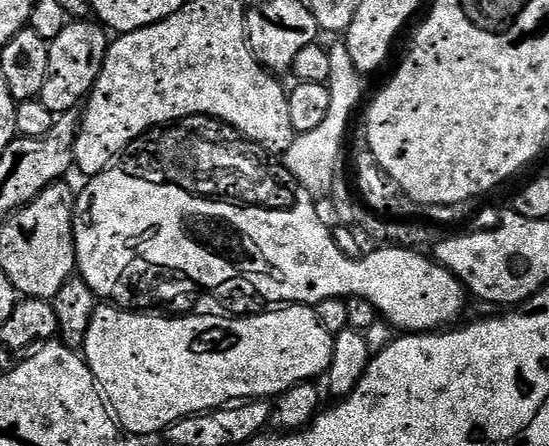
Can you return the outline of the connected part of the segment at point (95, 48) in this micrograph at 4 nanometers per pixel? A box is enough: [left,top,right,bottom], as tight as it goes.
[39,19,111,114]

